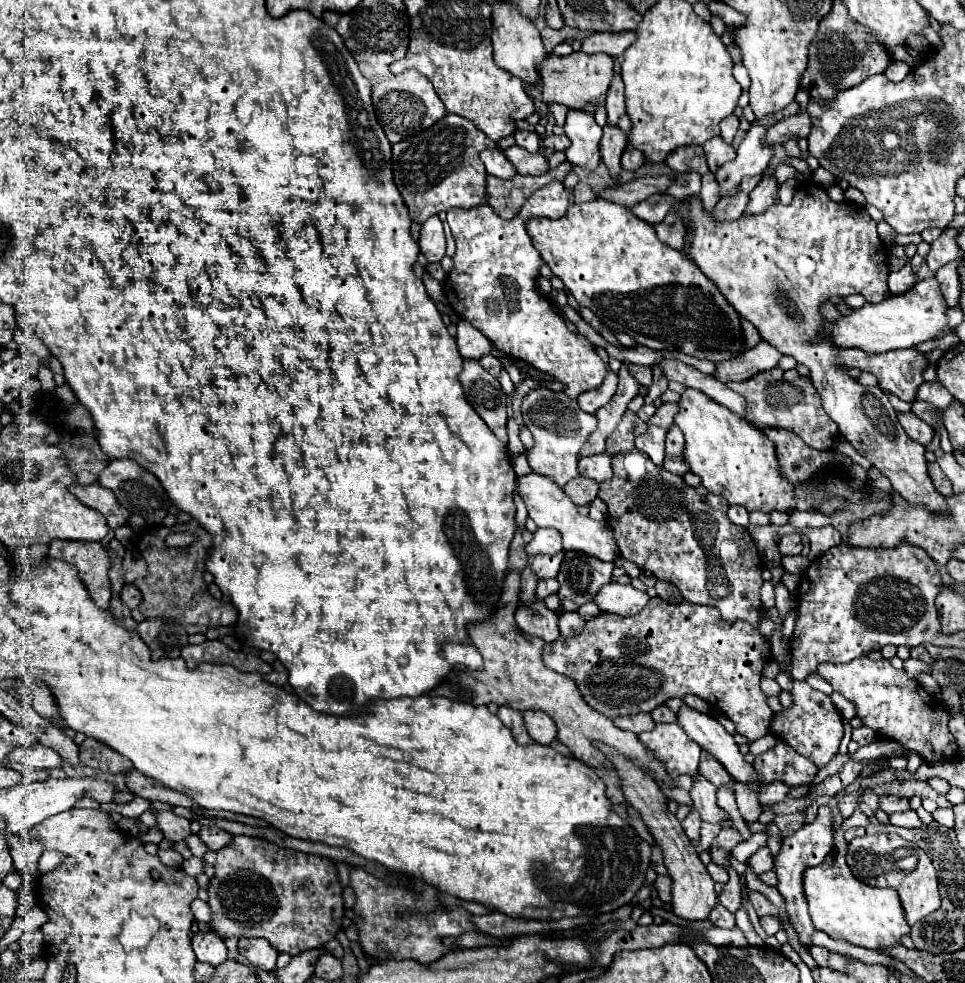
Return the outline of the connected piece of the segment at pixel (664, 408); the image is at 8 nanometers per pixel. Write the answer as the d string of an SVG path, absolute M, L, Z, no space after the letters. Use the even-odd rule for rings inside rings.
M663 403L657 413L651 417L649 425L659 425L659 427L671 427L673 425L673 417L677 415L679 405L677 403Z

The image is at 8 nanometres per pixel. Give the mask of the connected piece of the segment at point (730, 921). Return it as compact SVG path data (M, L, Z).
M721 903L715 905L715 909L709 915L709 921L721 929L733 929L735 927L735 915L729 913Z

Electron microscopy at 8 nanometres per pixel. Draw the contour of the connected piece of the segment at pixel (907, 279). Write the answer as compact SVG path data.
M905 265L901 271L895 271L889 275L889 289L893 295L903 295L915 285L915 275L911 271L911 265Z

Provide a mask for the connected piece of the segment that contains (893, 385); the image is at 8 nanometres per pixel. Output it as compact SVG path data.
M841 349L835 363L841 367L847 367L847 369L857 367L859 371L873 373L877 377L881 389L897 395L899 399L903 399L907 403L915 401L915 393L917 393L919 385L923 383L923 369L927 367L925 355L915 351L915 349L911 349L911 351L887 351L887 355L867 355L865 351L859 351L859 349Z

